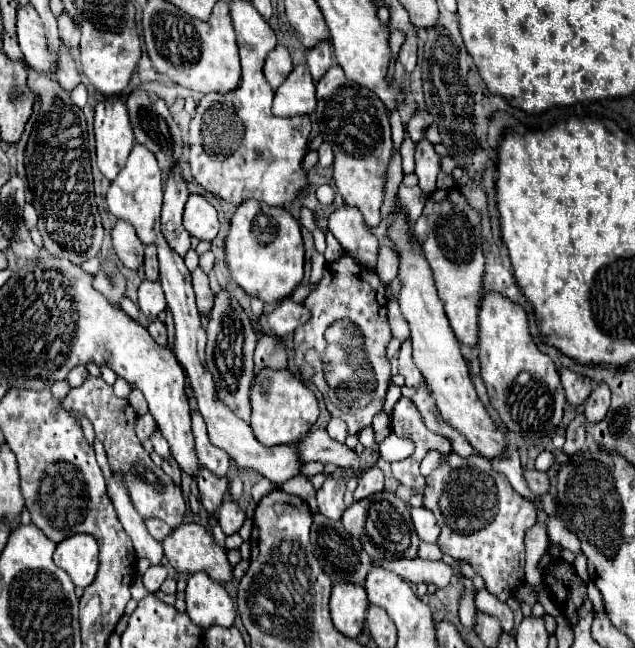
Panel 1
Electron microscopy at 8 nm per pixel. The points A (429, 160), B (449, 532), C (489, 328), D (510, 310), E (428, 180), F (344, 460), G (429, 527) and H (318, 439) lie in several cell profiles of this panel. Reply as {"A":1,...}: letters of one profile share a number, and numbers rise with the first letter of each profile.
{"A":1,"B":2,"C":3,"D":3,"E":1,"F":4,"G":5,"H":4}

